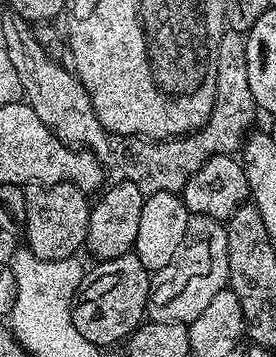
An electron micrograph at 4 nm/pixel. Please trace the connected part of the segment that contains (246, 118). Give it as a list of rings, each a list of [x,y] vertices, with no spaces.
[[[224,31],[221,42],[217,46],[217,90],[215,91],[215,105],[209,114],[209,118],[195,132],[190,132],[188,136],[173,136],[169,140],[149,140],[146,138],[135,138],[130,141],[127,148],[127,161],[123,164],[122,175],[137,190],[143,192],[144,197],[162,192],[182,193],[185,182],[209,162],[209,158],[214,156],[230,156],[238,153],[242,149],[249,133],[256,127],[255,112],[257,105],[253,98],[253,90],[249,90],[249,66],[247,65],[247,41],[244,33]]]

